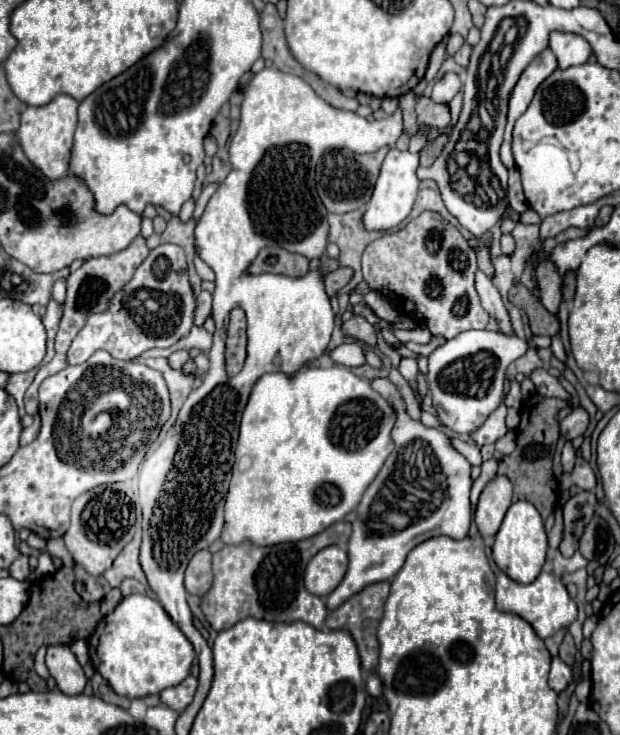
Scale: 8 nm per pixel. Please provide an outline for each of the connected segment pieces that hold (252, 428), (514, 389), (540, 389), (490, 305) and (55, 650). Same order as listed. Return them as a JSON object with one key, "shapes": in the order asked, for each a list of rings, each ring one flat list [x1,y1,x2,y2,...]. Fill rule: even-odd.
{"shapes":[[[309,366,301,368,293,378,281,372,261,376,251,390,239,428,221,540,225,544,251,542,255,546,275,546,311,538,343,520,357,508,361,494,393,452,393,426,395,410,389,402,369,386,369,380,355,376,347,366]],[[513,380,513,382,511,382,511,390,509,390,507,398,505,398,505,404,507,404,509,408,517,408,517,410,519,410,521,402,523,402,523,396,521,396,521,386,519,386,519,382,517,382,517,380]],[[539,368,539,370,531,372,529,376,531,376,531,380,533,380,535,388,537,388,537,394,541,394,541,396,555,396,555,398,563,398,563,400,571,400,571,394,557,382,557,378,549,376,547,370]],[[479,270,477,278,475,278,475,286,477,286,477,292,479,292,479,298,481,298,481,304,483,304,485,312,497,320,499,330,505,336,513,336,515,332,513,332,513,326,511,326,509,312,507,312,507,308,505,308,505,304,501,300,499,290,493,286,491,278]],[[49,646,45,662,47,662,49,674,55,678,57,688,63,694,81,694,83,692,87,678,75,654,67,646]]]}

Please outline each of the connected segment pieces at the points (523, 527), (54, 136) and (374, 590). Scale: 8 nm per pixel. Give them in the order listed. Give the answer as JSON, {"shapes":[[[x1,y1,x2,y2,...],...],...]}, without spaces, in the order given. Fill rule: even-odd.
{"shapes":[[[519,500,511,504,495,536,495,544,493,544,495,564,509,578,515,578,515,582,533,582,545,564,545,554,547,554,547,534,545,534,543,518,537,512,537,508,527,500]],[[59,94,45,106,27,106,21,114,21,124,15,136,19,138,19,144,27,158,51,180,63,178,67,174,67,162,77,124,77,106,79,102,75,98]],[[375,582,375,584,369,584,365,586,361,592,357,592,355,596,351,596,349,600,345,600,337,610,329,612,327,620,325,620,325,626,329,630,349,630,349,634,353,636,353,640,357,642,357,648,359,648,359,656,361,656,361,666,363,670,371,672,377,668,377,658,379,658,379,642,375,638,375,630,381,622,381,616,383,616,383,604,387,600,387,594,389,594,389,582]]]}

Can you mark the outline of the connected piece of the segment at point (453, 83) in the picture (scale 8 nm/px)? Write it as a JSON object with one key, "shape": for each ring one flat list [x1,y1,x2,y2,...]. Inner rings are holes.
{"shape":[[447,72,441,80,435,82,433,92,431,92,431,100,437,104,449,104,453,100,453,96,459,92,459,88,461,88,461,82,459,82,457,74]]}

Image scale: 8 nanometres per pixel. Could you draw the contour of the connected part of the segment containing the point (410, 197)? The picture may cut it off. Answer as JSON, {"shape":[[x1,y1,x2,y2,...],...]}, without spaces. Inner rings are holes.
{"shape":[[391,148,387,152,381,166,381,174,373,188,373,196,367,202,367,210,361,218,365,230,393,230,409,216,419,192,419,178,415,176,417,166,419,166,419,154,411,154,409,150,401,152,397,148]]}

